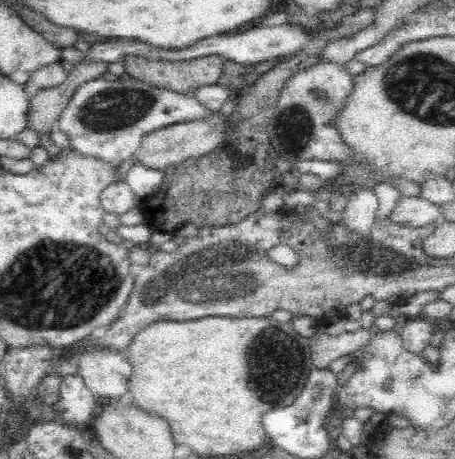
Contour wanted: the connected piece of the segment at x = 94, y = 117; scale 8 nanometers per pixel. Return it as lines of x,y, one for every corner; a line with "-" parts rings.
98,77
76,89
59,116
58,128
70,141
68,150
84,157
94,157
116,169
123,162
136,157
142,136
148,132
170,124
207,119
216,113
200,104
194,92
182,94
156,88
132,77
116,81

